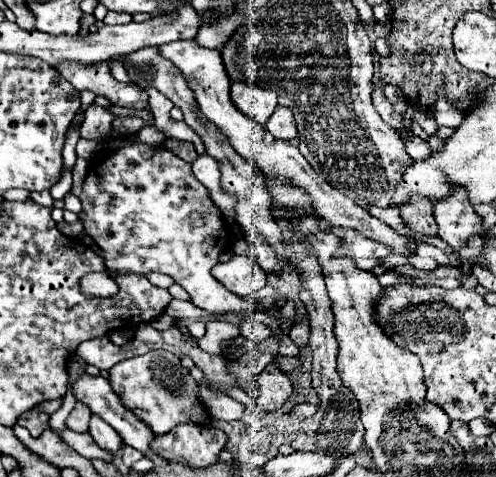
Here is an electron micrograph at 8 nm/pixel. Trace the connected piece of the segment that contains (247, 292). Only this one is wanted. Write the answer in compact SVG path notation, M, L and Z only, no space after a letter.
M233 256L225 264L213 268L213 276L237 296L251 296L267 284L267 274L251 256Z

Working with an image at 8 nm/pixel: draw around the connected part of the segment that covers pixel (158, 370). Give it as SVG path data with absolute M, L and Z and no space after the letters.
M153 350L143 356L119 362L109 370L109 380L125 408L139 416L155 434L165 434L173 430L177 422L195 422L205 426L211 424L211 420L205 416L203 406L197 400L199 396L197 382L181 366L179 358L165 350Z

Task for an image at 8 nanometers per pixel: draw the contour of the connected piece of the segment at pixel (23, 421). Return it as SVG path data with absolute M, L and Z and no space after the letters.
M31 408L31 410L27 410L27 412L23 412L19 416L17 424L25 426L31 432L31 436L41 436L41 432L45 428L49 428L49 414L47 412L39 412L37 408Z

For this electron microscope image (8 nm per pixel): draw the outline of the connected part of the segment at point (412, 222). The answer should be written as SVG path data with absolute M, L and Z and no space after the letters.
M413 194L407 204L403 204L401 216L405 218L407 226L423 236L437 236L437 222L433 218L431 200L419 194Z

